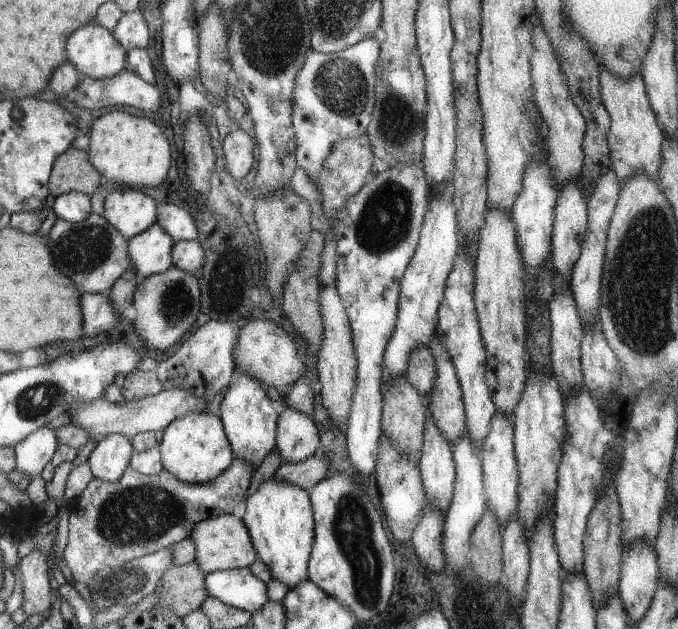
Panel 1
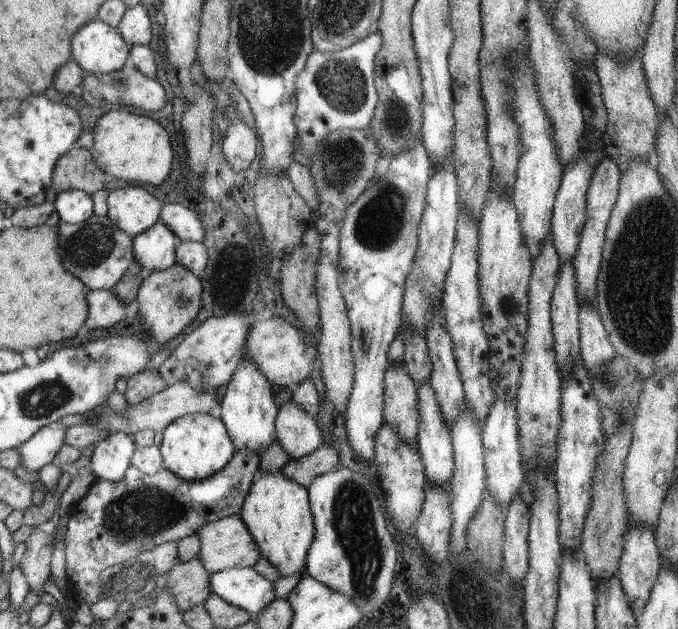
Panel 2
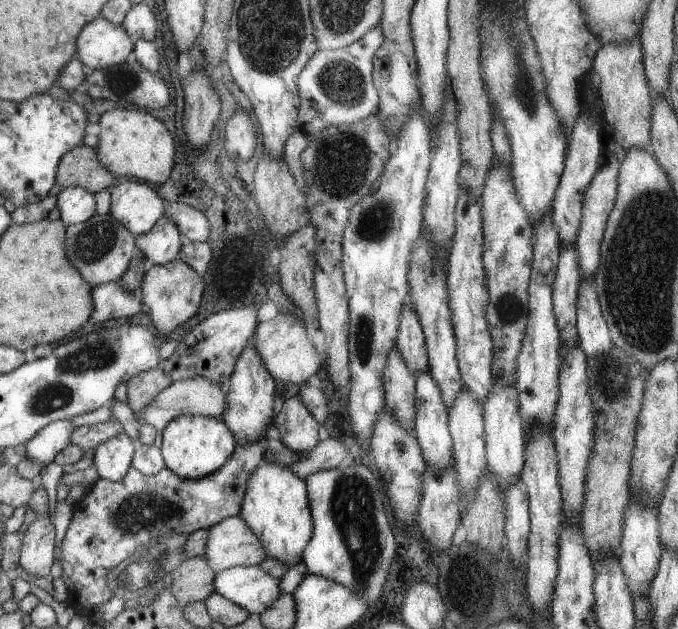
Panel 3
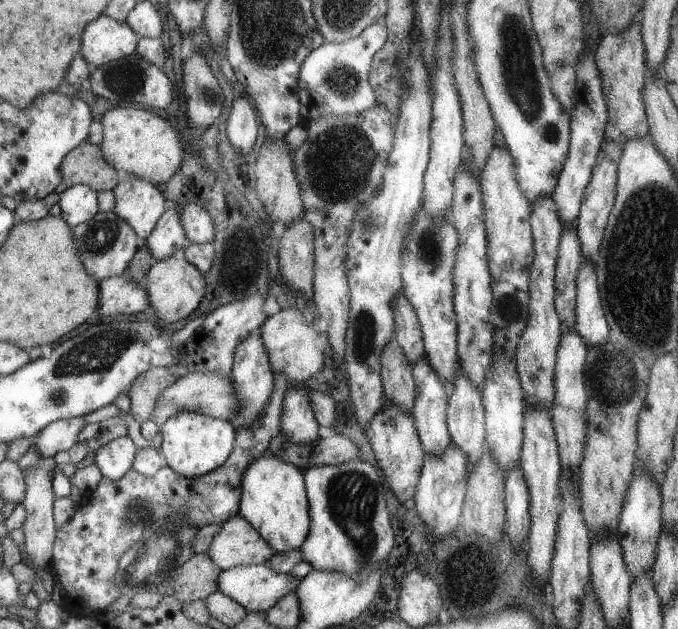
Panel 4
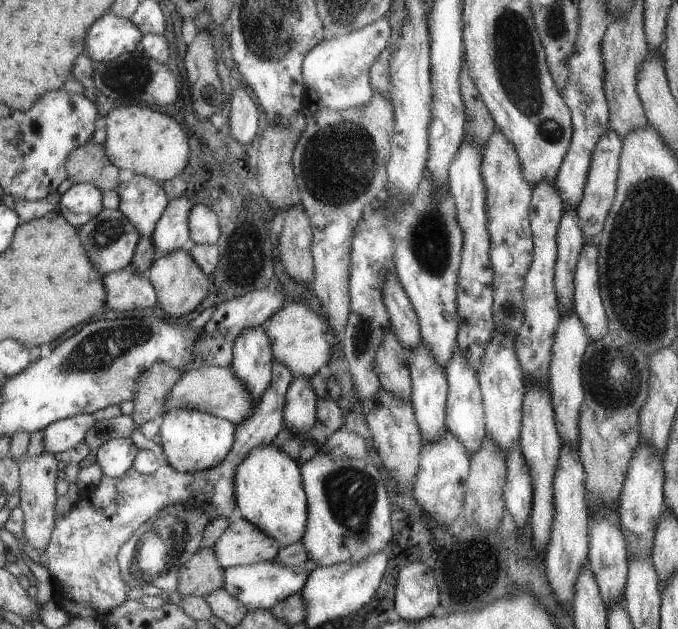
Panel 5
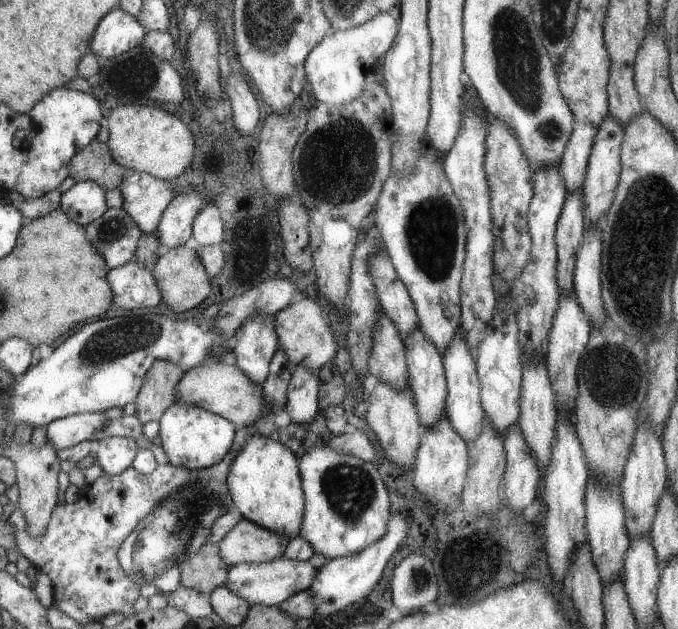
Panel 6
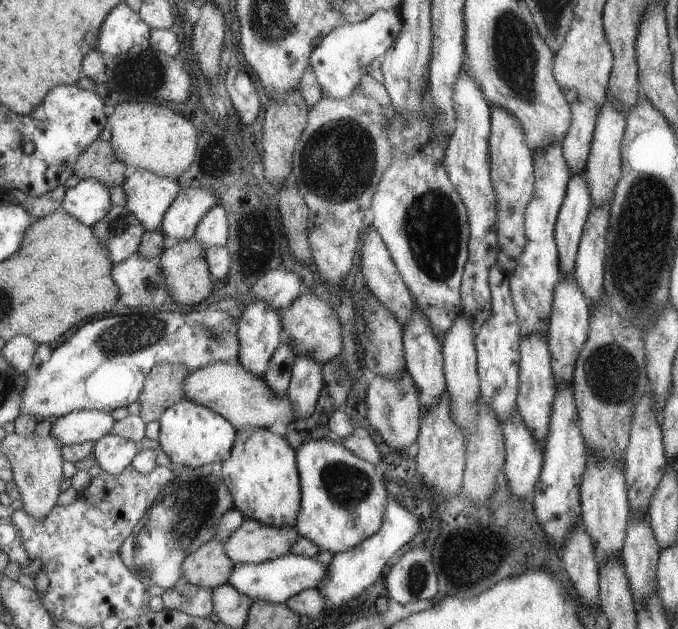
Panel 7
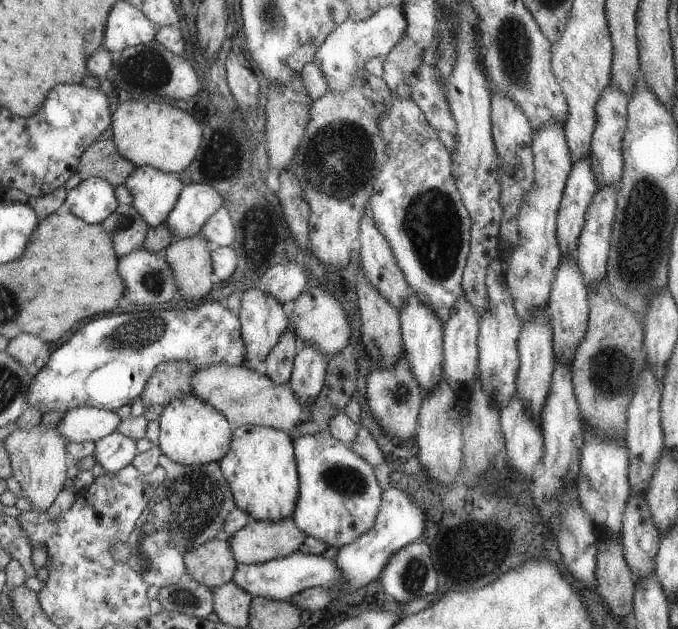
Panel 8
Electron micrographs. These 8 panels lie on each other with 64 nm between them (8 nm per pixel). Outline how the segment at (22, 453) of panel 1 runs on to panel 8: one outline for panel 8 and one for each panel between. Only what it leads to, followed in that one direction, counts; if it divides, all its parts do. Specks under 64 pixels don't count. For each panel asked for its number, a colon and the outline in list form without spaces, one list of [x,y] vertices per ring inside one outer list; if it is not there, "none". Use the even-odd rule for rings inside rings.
2: [[[59,422],[47,424],[45,428],[39,428],[25,444],[19,444],[19,456],[21,456],[21,466],[25,466],[29,472],[37,474],[41,466],[49,464],[57,450],[65,444],[65,430]]]
3: [[[57,420],[47,424],[41,432],[25,442],[25,458],[29,462],[35,462],[37,466],[47,466],[55,460],[57,452],[71,444],[69,436],[73,430],[75,426],[69,420]]]
4: [[[85,416],[67,418],[67,420],[55,420],[39,432],[39,436],[31,438],[33,448],[39,454],[39,458],[53,458],[59,452],[69,450],[73,444],[77,444],[77,434],[85,424]]]
5: [[[79,414],[71,416],[67,420],[57,420],[49,428],[43,430],[43,450],[51,454],[59,454],[65,450],[75,448],[77,444],[83,442],[85,432],[95,424],[93,416],[89,414]]]
6: [[[93,412],[71,414],[71,416],[65,416],[61,420],[53,420],[51,424],[47,424],[45,428],[47,442],[53,444],[55,450],[65,450],[79,442],[89,440],[89,436],[101,430],[105,424],[107,424],[105,414],[93,414]]]
7: [[[71,412],[55,422],[51,422],[51,432],[61,446],[75,446],[83,442],[97,442],[101,436],[109,434],[113,418],[107,412]]]
8: [[[79,406],[69,410],[61,418],[57,430],[59,434],[63,434],[65,442],[79,444],[79,442],[97,442],[107,434],[115,432],[119,424],[121,424],[119,416],[111,410]]]

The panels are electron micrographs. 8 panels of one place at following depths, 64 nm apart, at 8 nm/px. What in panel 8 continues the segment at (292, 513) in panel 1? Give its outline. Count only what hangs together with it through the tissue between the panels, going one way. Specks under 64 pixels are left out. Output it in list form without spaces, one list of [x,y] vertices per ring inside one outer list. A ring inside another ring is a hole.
[[[263,426],[233,428],[231,452],[221,460],[221,474],[229,484],[235,508],[247,512],[253,520],[283,520],[293,516],[299,500],[299,472],[295,448],[289,434]]]

